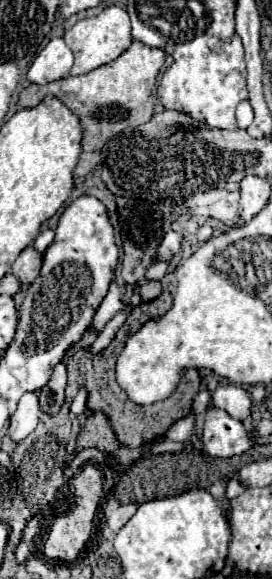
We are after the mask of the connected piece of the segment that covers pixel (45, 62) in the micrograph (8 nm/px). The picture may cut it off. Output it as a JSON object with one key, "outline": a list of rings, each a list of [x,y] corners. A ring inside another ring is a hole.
{"outline":[[[56,37],[34,59],[26,77],[30,83],[38,83],[38,85],[46,85],[50,81],[64,79],[72,69],[72,61],[74,61],[72,51],[68,49],[62,37]]]}

